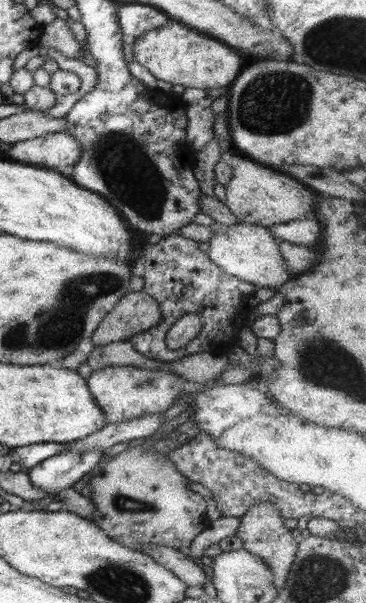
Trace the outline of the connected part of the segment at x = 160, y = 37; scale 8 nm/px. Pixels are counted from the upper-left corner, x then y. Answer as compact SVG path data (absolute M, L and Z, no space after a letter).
M174 20L144 32L134 41L133 60L146 68L152 75L168 83L182 85L185 88L216 89L230 86L241 73L242 56L220 40L188 27Z

